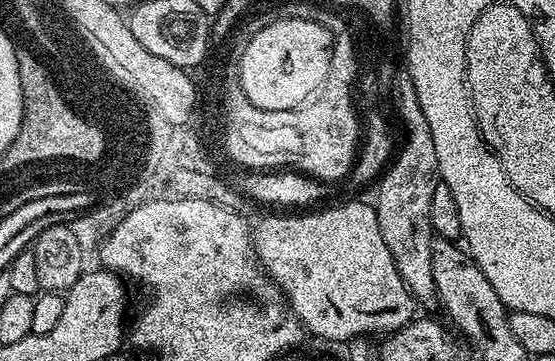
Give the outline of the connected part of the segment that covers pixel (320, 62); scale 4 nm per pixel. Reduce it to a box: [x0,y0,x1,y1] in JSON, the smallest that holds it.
[237,18,333,110]

